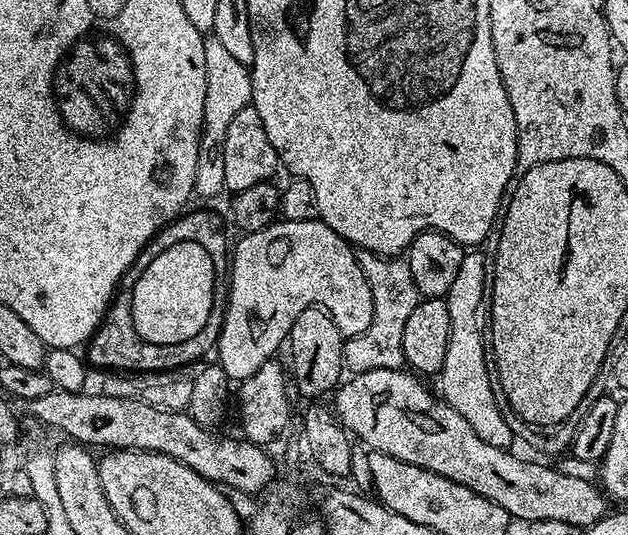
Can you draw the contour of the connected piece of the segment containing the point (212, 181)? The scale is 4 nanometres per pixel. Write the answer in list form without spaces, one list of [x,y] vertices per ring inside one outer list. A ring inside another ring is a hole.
[[[214,37],[204,38],[205,45],[205,117],[197,149],[197,173],[194,194],[203,199],[225,191],[225,133],[236,113],[251,106],[251,72],[248,64],[235,60]]]

